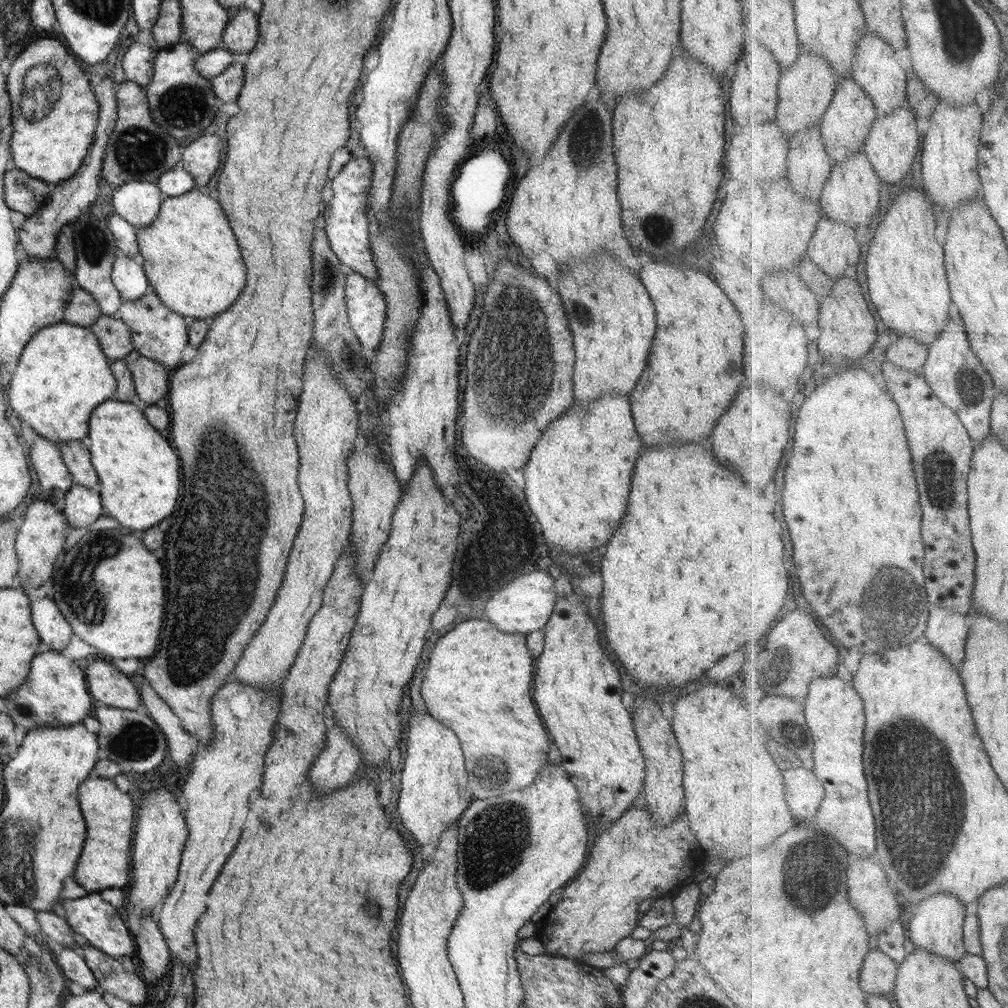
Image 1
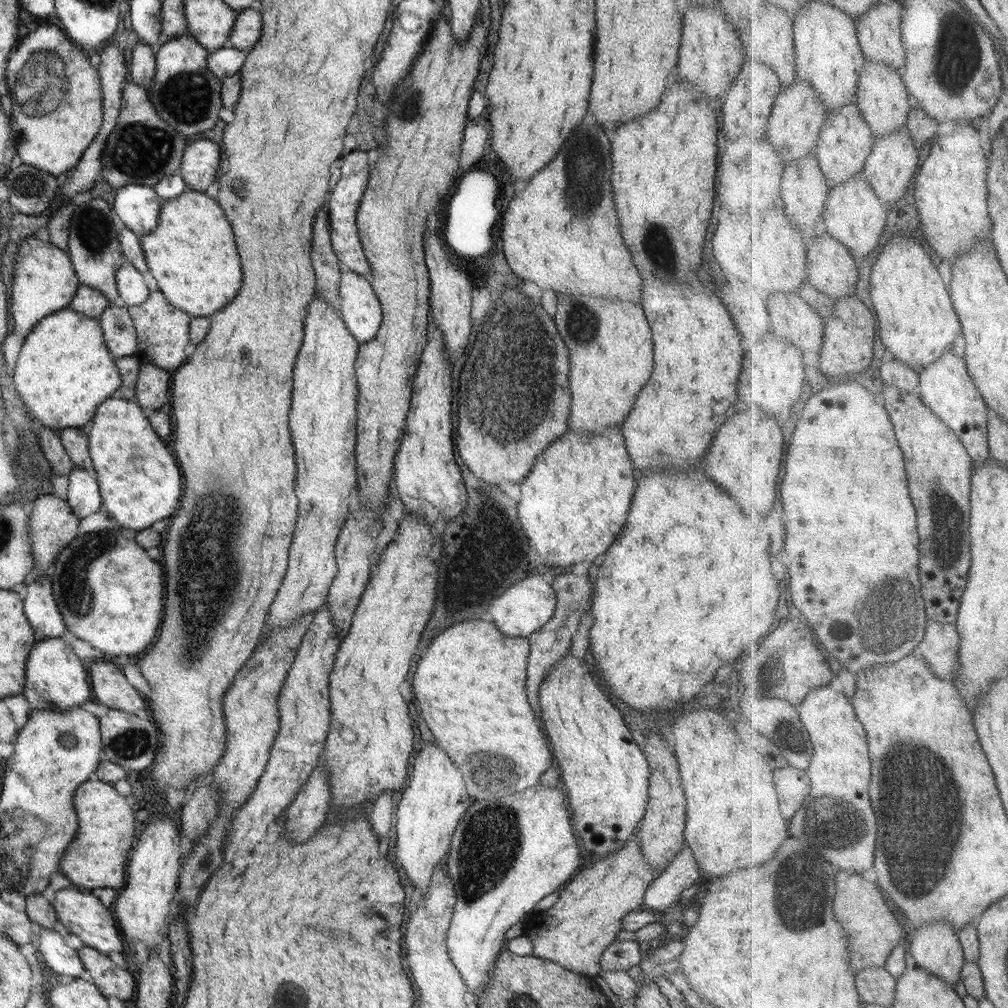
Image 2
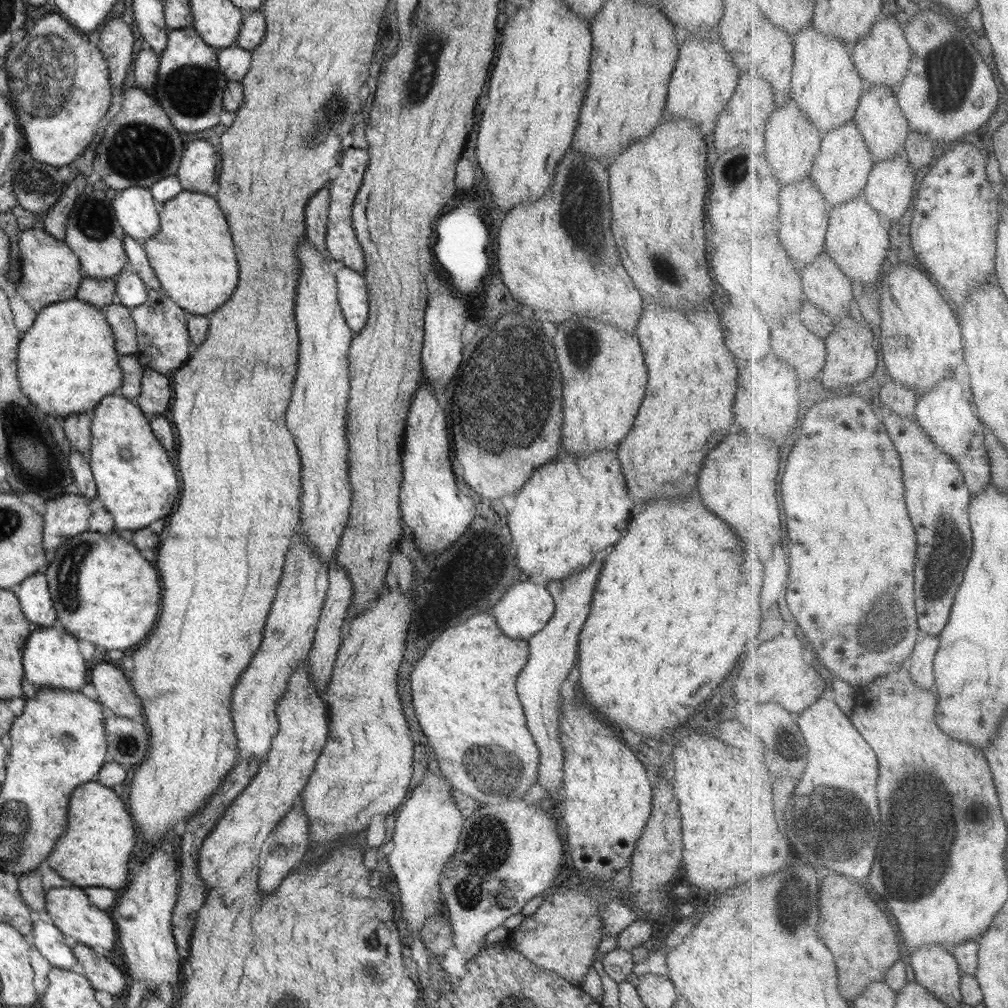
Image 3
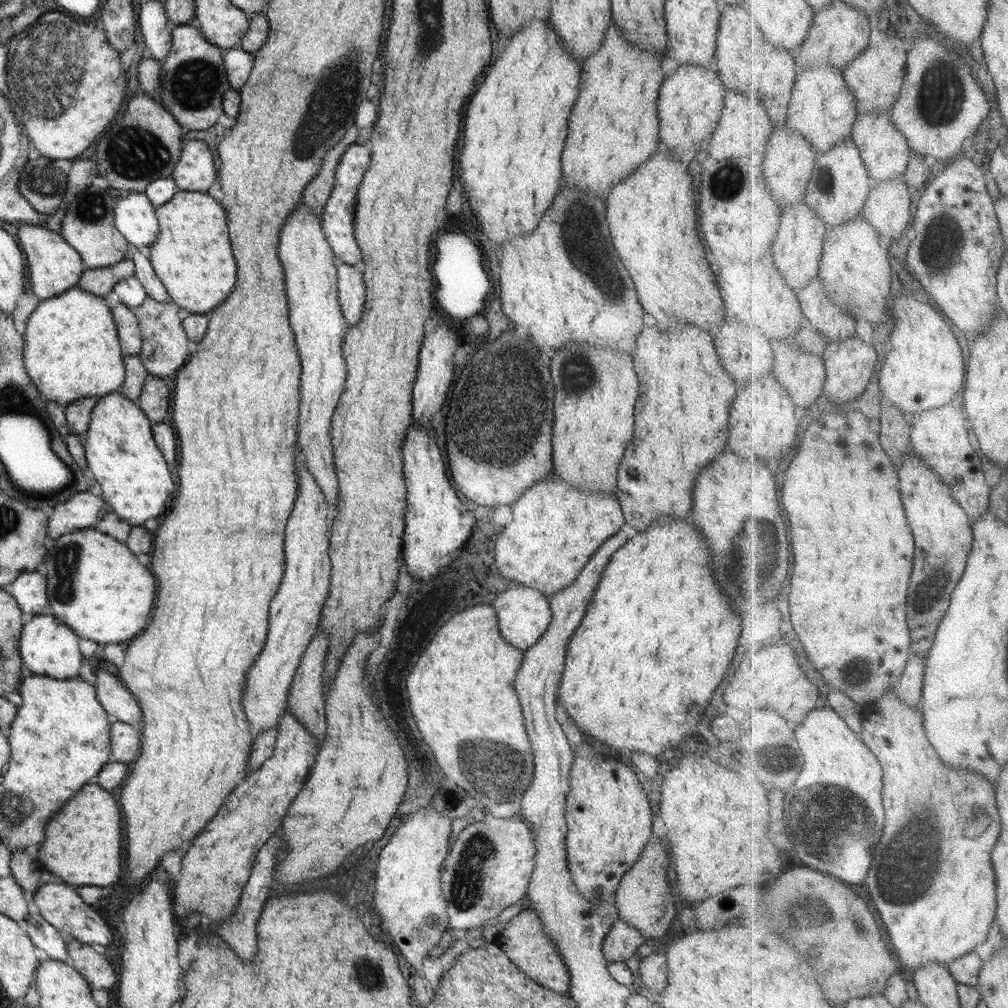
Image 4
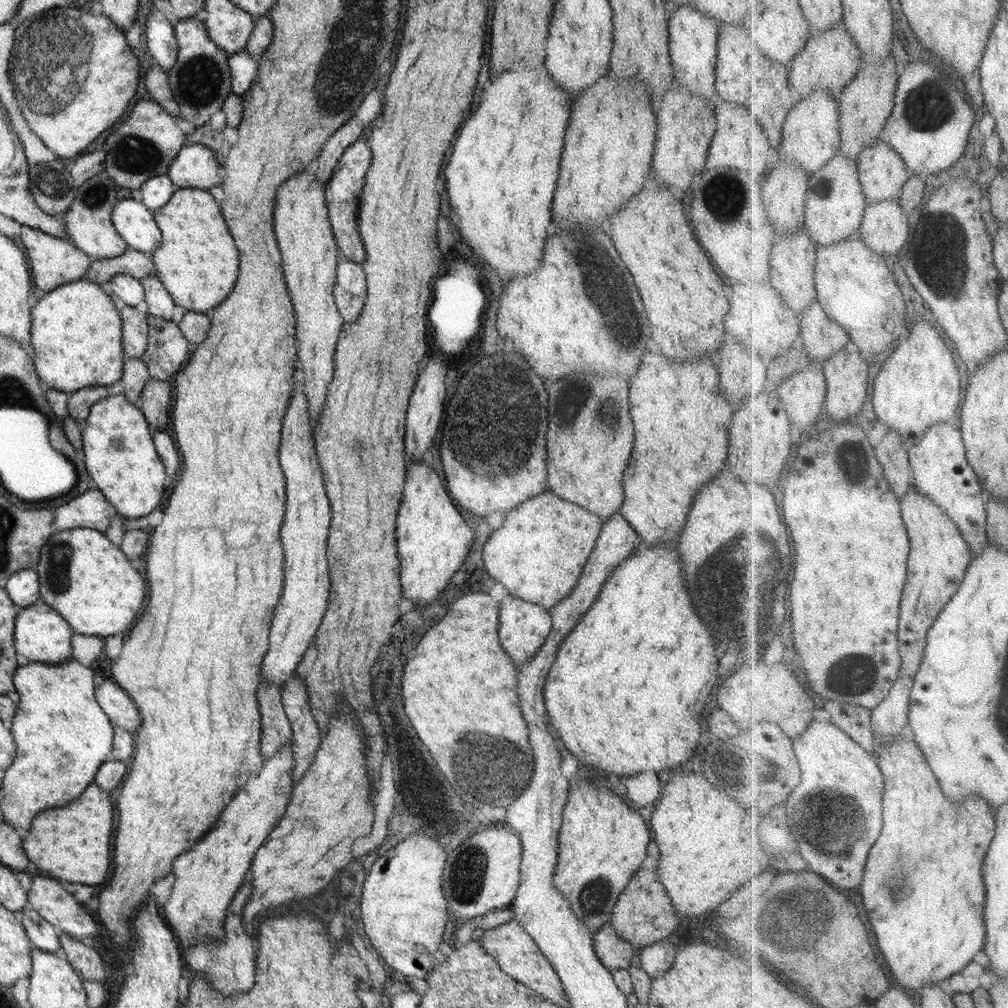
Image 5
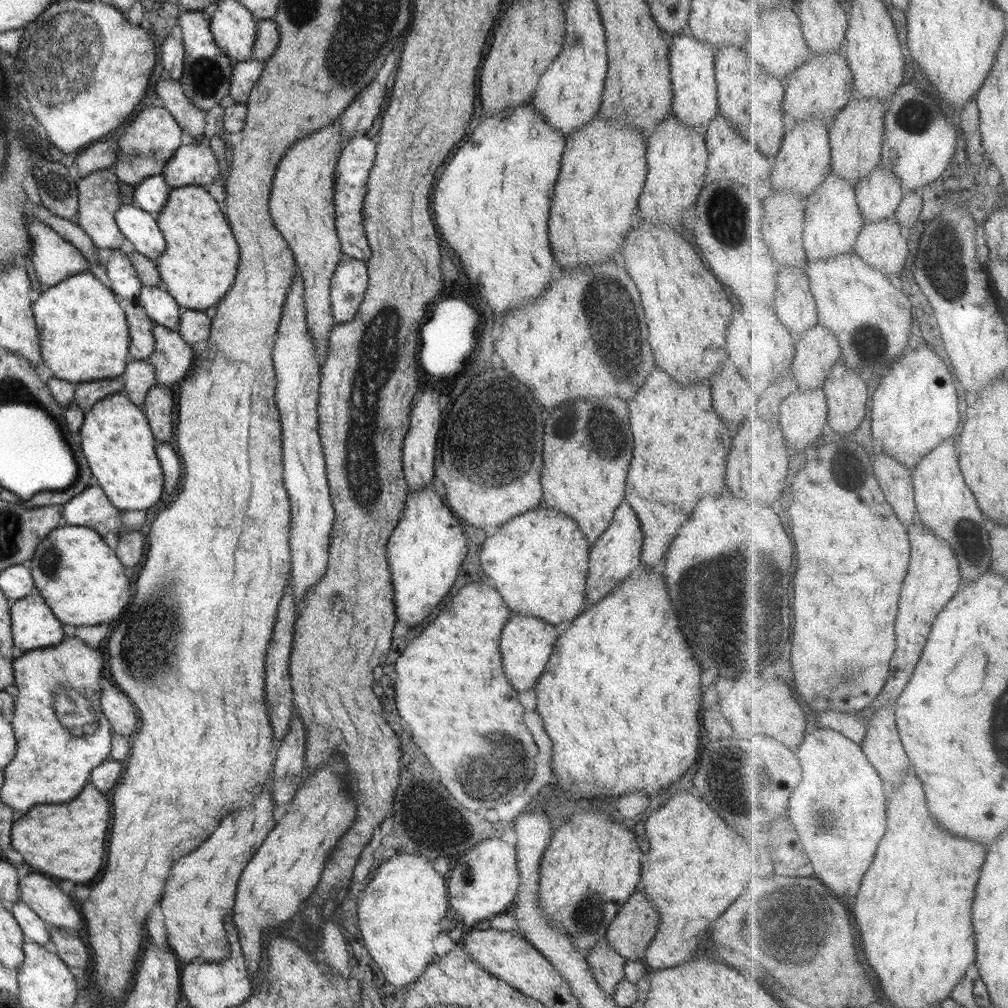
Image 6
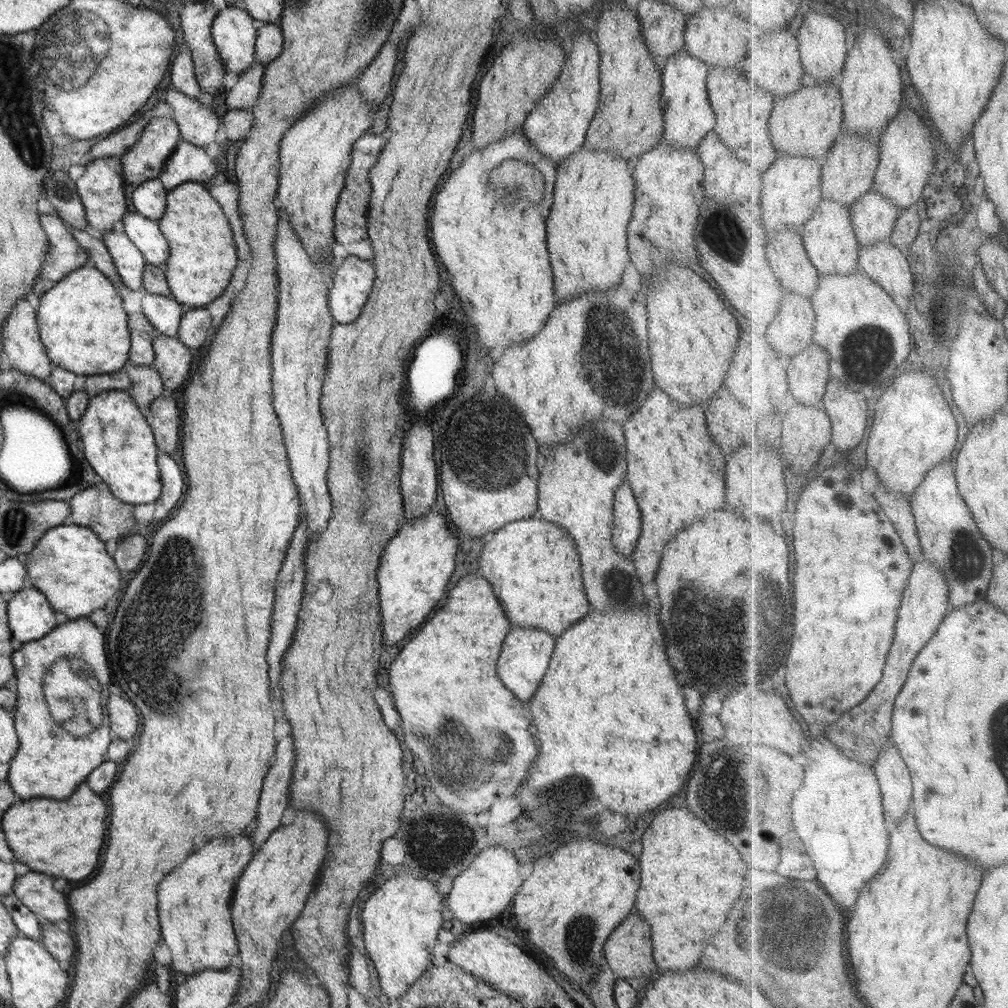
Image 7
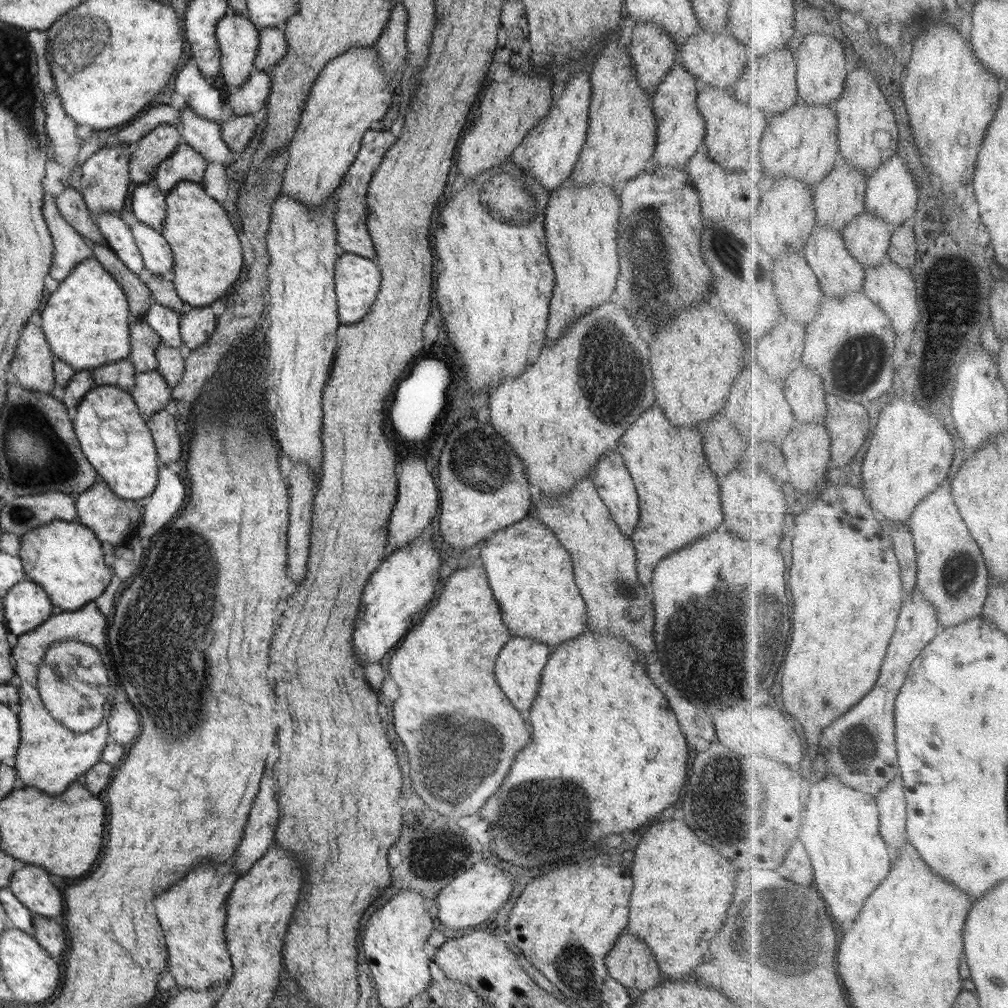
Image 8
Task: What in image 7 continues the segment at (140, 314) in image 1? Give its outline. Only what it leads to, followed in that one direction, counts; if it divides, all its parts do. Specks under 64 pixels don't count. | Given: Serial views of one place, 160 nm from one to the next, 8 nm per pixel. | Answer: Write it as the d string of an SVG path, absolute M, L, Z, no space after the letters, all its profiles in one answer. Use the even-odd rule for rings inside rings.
M156 331L153 340L155 357L151 365L158 371L163 385L168 392L182 386L194 358L194 350L184 346L177 337L166 336Z

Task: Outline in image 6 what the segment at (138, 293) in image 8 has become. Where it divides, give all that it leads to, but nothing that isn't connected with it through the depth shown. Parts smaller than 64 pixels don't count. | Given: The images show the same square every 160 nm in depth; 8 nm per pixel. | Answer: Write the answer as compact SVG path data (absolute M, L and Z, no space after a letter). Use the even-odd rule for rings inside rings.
M30 206L29 215L41 221L44 220L50 228L53 228L60 236L63 236L64 240L67 240L67 242L70 242L78 249L86 257L90 265L98 264L98 248L92 244L92 238L86 234L85 230L78 223L74 224L69 220L49 213L45 207L39 207L38 211L41 212L38 214L37 212L34 214L33 211L33 206Z

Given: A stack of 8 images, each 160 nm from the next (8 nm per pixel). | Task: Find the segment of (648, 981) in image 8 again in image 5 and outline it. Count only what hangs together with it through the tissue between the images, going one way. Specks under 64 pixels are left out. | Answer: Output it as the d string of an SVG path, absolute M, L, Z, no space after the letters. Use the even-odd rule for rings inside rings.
M638 869L628 886L621 892L608 922L636 951L668 939L680 927L680 919L655 869Z

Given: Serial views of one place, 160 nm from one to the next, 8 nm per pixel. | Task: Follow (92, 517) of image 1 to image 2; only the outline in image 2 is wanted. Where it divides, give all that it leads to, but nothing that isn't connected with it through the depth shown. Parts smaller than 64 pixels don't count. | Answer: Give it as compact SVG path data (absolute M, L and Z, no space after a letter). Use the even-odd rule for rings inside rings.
M74 467L68 474L68 494L66 500L72 512L82 520L102 506L96 480L83 468Z

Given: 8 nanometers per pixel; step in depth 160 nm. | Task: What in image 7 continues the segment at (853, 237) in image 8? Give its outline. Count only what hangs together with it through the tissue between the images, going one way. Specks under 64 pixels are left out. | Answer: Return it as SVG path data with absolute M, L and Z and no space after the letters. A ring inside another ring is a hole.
M873 189L851 206L856 234L863 246L886 242L895 233L903 208Z

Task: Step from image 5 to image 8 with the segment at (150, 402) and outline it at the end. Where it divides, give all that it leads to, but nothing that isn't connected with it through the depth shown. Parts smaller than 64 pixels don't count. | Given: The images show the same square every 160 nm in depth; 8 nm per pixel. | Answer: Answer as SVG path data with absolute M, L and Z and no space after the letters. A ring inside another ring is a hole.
M171 408L145 418L155 442L158 459L164 465L178 461L182 456L182 439L179 437L180 425Z

